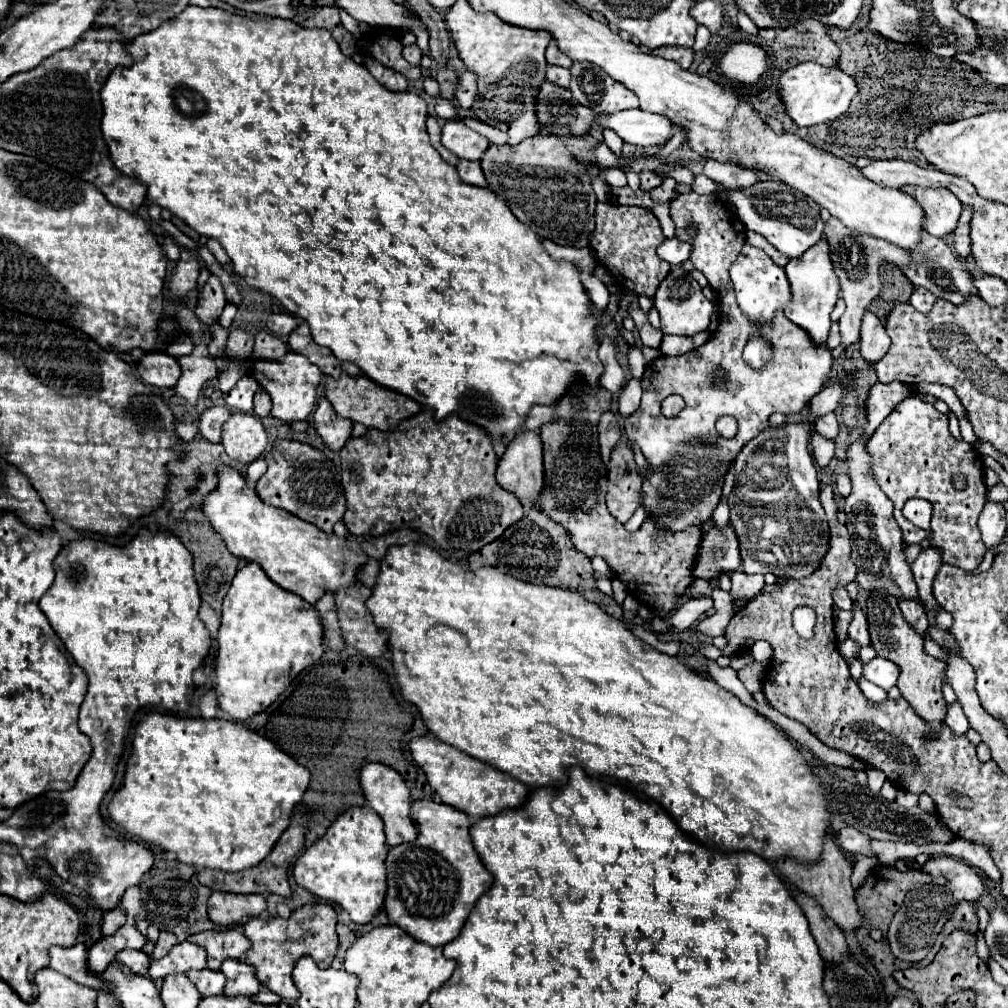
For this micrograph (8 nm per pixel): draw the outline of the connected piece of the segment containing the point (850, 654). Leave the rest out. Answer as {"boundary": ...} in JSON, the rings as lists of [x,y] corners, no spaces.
{"boundary":[[[846,639],[842,645],[840,645],[840,653],[842,653],[842,657],[846,659],[846,661],[852,661],[852,659],[856,659],[856,653],[858,653],[858,645],[852,641],[852,639]]]}

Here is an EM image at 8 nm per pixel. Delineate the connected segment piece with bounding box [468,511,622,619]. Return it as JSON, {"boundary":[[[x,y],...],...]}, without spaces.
{"boundary":[[[538,511],[526,513],[520,521],[510,525],[496,541],[492,541],[490,545],[472,553],[468,557],[468,563],[470,563],[470,569],[492,565],[492,567],[498,567],[502,573],[508,573],[508,575],[518,577],[522,581],[578,591],[588,601],[598,603],[612,617],[616,617],[616,619],[622,617],[620,605],[616,605],[612,597],[598,591],[590,559],[586,555],[578,553],[568,537],[568,533],[566,533],[566,529],[562,525],[554,523],[544,513],[538,513]]]}

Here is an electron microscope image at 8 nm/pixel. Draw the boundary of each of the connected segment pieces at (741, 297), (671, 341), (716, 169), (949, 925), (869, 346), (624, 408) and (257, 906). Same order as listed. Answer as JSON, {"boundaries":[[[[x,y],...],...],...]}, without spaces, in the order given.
{"boundaries":[[[[746,243],[742,247],[738,259],[732,263],[730,279],[734,283],[734,291],[736,291],[740,309],[744,311],[744,315],[748,315],[748,319],[756,321],[758,329],[762,329],[762,325],[770,323],[774,319],[776,311],[782,311],[792,301],[792,289],[790,289],[784,269],[778,267],[762,249],[752,247],[750,243]]],[[[664,335],[662,345],[660,345],[662,355],[668,355],[668,357],[684,355],[684,353],[688,353],[688,351],[692,351],[692,349],[694,349],[694,345],[692,345],[692,339],[690,339],[690,337],[674,337],[674,335]]],[[[706,159],[702,173],[710,179],[714,179],[716,183],[724,185],[726,189],[738,189],[738,187],[750,187],[756,183],[758,175],[752,169],[746,169],[738,163],[732,161],[716,161],[716,159]]],[[[962,901],[956,911],[950,915],[950,919],[944,923],[942,933],[952,933],[954,929],[966,929],[976,933],[978,931],[978,917],[976,917],[976,909],[972,907],[970,901]]],[[[866,311],[862,317],[860,329],[860,353],[868,363],[874,363],[886,355],[890,349],[890,337],[886,333],[884,323],[872,313]]],[[[630,379],[630,381],[624,385],[624,389],[622,389],[620,397],[618,397],[618,401],[620,401],[620,411],[622,411],[624,415],[634,413],[636,407],[640,405],[640,397],[642,397],[640,381],[638,381],[638,379]]],[[[214,891],[208,899],[210,921],[222,927],[238,925],[242,919],[260,917],[266,911],[264,895],[236,895]]]]}

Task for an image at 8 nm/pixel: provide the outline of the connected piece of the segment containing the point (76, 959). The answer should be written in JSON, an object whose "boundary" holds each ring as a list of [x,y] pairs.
{"boundary":[[[78,941],[72,947],[58,947],[54,945],[50,949],[50,967],[70,979],[74,979],[76,983],[88,985],[96,991],[104,989],[104,985],[108,985],[106,981],[100,981],[98,977],[86,973],[84,967],[84,957],[86,957],[86,945],[82,941]]]}

